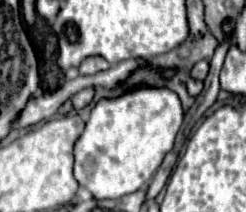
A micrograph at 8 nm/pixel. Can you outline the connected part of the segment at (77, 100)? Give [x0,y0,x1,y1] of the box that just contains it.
[72,90,94,110]

